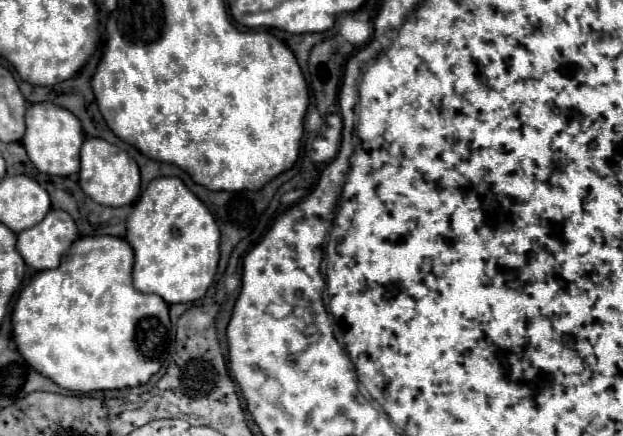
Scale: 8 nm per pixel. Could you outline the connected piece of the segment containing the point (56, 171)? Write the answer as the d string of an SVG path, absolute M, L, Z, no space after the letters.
M47 101L47 103L29 105L25 121L27 121L27 133L21 143L27 149L27 155L33 161L33 165L41 173L49 175L59 175L59 177L75 175L79 169L79 149L85 139L79 119L71 111Z

